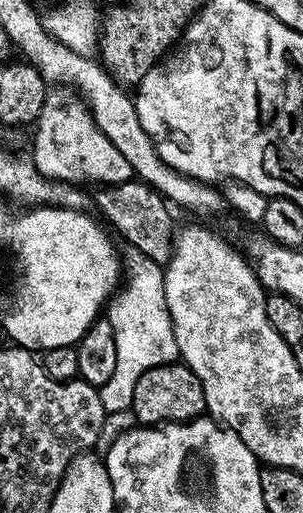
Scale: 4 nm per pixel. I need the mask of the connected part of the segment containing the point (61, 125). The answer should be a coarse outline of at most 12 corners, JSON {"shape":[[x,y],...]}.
{"shape":[[68,91],[46,95],[31,157],[76,186],[134,179],[115,142]]}

